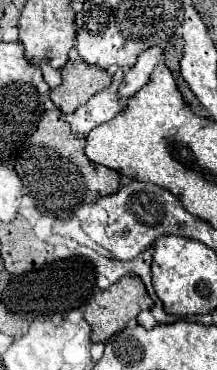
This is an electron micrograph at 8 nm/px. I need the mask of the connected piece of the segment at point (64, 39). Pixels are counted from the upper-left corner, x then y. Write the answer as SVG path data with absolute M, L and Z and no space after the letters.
M20 19L18 41L26 47L26 59L34 65L50 61L54 69L62 69L68 61L68 51L76 43L74 19Z

